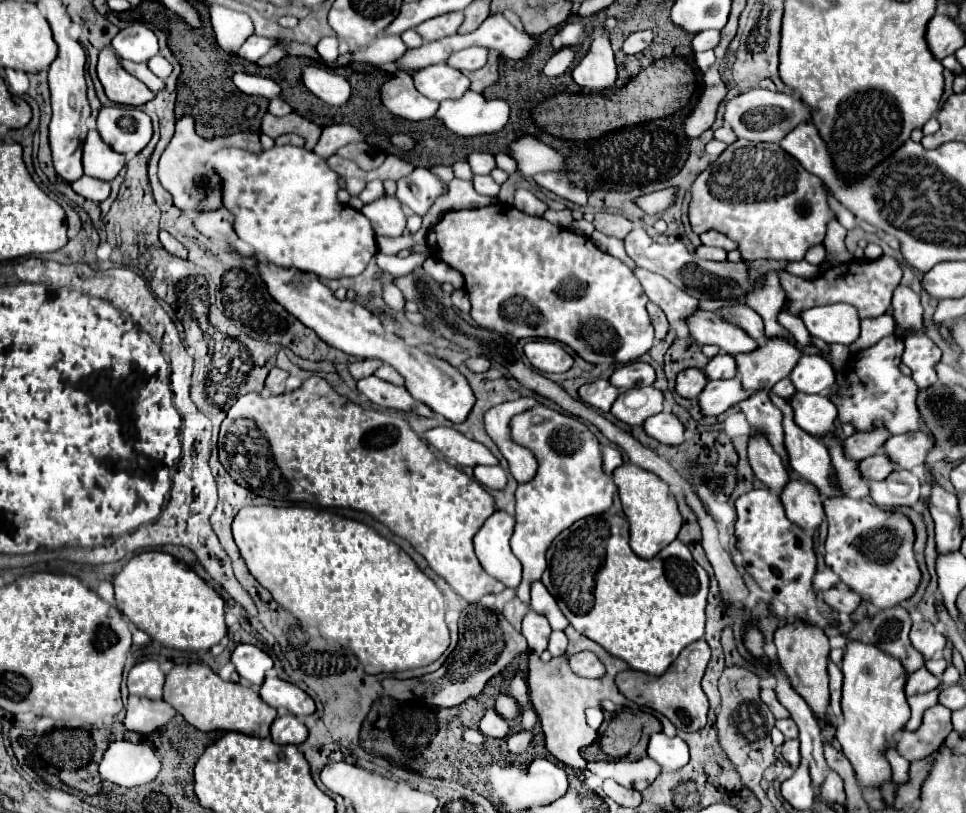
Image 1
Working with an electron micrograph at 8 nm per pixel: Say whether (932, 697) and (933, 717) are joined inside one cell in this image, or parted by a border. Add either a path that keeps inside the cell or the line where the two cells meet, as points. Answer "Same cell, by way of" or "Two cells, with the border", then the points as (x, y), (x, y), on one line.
Two cells, with the border (903, 730), (913, 732), (918, 730), (918, 728), (921, 728), (924, 712), (928, 710), (928, 708), (931, 708), (932, 706), (935, 706), (939, 703)

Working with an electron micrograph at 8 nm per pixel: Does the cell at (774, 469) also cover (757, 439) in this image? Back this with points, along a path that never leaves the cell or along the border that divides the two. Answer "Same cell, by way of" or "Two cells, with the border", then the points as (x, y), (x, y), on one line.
Same cell, by way of (762, 454)

